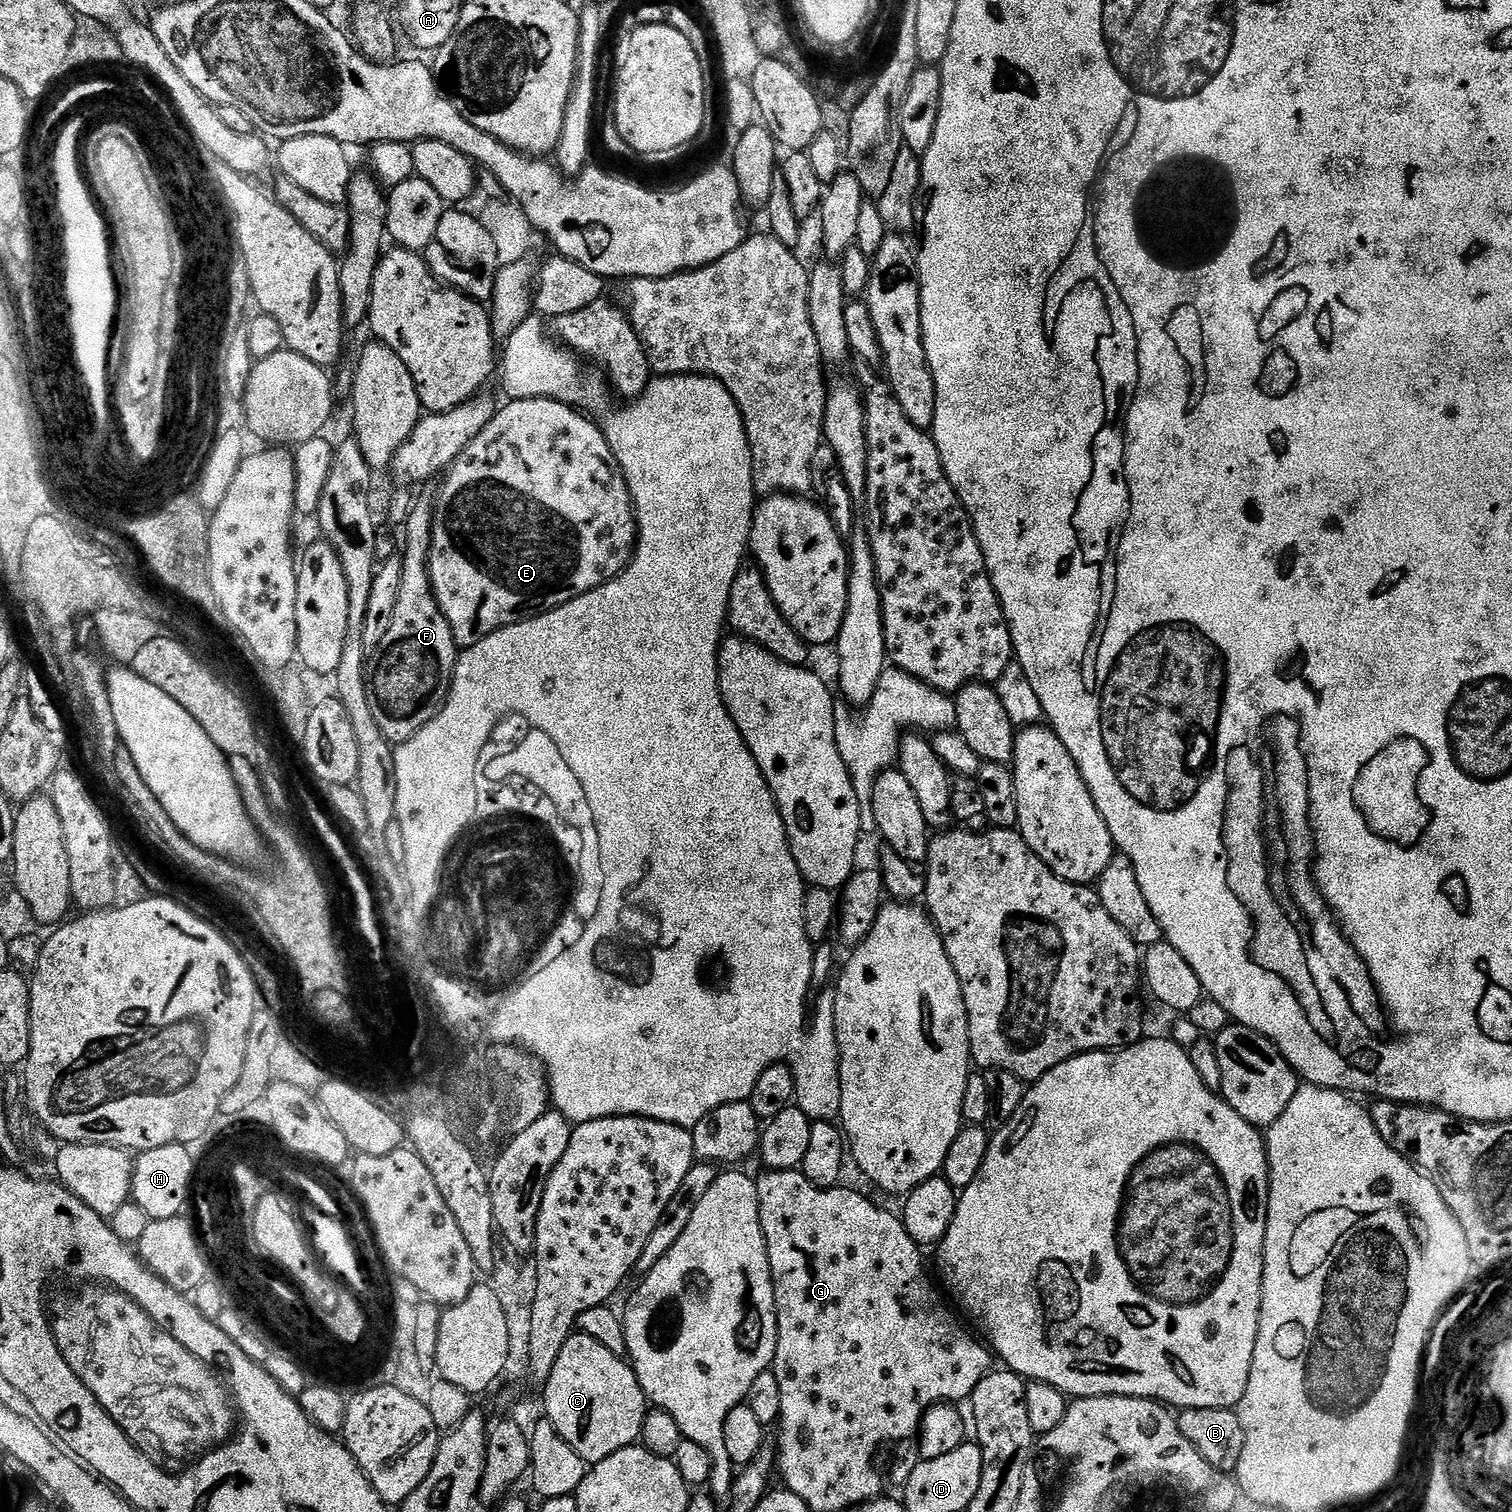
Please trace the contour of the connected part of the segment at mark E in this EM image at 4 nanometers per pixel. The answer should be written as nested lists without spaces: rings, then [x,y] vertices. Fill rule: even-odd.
[[[526,398],[525,400],[508,400],[504,405],[497,407],[494,418],[462,450],[462,454],[451,468],[447,469],[443,477],[444,485],[440,488],[440,497],[435,497],[432,513],[432,553],[428,569],[432,579],[432,589],[436,595],[438,606],[442,614],[450,622],[450,630],[456,639],[457,649],[463,650],[474,646],[474,642],[482,642],[494,630],[529,620],[535,616],[546,614],[598,586],[606,581],[613,580],[632,560],[636,552],[636,513],[632,507],[632,495],[628,493],[628,483],[624,480],[622,470],[610,450],[604,437],[603,427],[596,424],[595,419],[589,418],[583,411],[573,405],[563,404],[557,400],[547,398]]]

